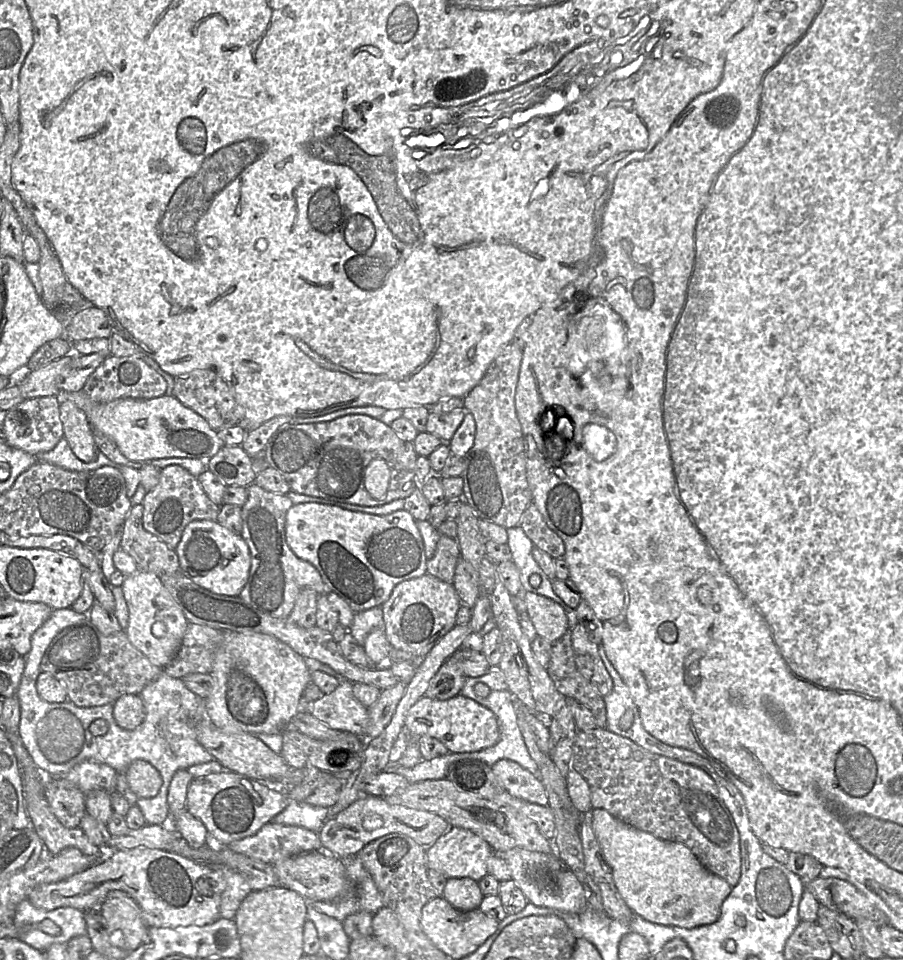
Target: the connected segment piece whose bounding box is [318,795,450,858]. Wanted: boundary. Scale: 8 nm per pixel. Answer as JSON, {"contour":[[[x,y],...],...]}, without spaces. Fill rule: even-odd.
{"contour":[[[360,795],[343,811],[330,815],[318,831],[322,850],[338,858],[356,856],[368,843],[391,833],[402,833],[423,847],[432,845],[450,825],[435,813],[392,805],[383,797]]]}

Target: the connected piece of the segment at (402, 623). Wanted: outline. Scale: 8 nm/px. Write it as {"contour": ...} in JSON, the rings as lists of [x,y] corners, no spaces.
{"contour":[[[428,573],[397,584],[389,599],[381,606],[385,634],[390,645],[424,658],[433,646],[456,626],[456,615],[461,601],[454,586]]]}

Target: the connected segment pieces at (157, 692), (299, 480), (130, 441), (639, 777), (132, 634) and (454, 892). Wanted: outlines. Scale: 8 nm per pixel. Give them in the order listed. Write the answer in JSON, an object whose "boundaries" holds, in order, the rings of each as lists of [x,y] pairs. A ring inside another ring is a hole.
{"boundaries":[[[[71,607],[53,610],[51,616],[32,635],[31,649],[25,657],[25,668],[17,690],[20,705],[19,737],[45,777],[60,776],[84,761],[107,764],[123,774],[135,760],[151,763],[160,772],[163,784],[155,797],[138,798],[136,805],[148,824],[168,825],[168,791],[176,771],[215,759],[197,739],[197,726],[208,719],[205,699],[190,691],[181,679],[172,678],[162,671],[157,679],[139,693],[146,715],[141,725],[134,730],[125,730],[116,723],[113,704],[78,707],[69,700],[61,703],[43,700],[37,692],[36,681],[41,673],[40,663],[45,651],[62,630],[87,619],[89,612],[77,613]],[[96,720],[104,720],[108,725],[107,732],[102,736],[93,736],[90,732],[90,726]]],[[[349,414],[317,423],[287,423],[277,429],[263,450],[267,465],[284,477],[292,492],[361,506],[381,506],[407,498],[420,485],[415,473],[417,456],[412,442],[405,440],[380,419],[364,414]],[[375,458],[384,459],[390,470],[387,492],[380,499],[372,498],[364,485],[364,470]]],[[[83,390],[60,391],[56,397],[60,404],[65,400],[76,404],[86,414],[92,429],[111,438],[121,453],[132,461],[150,462],[171,457],[207,461],[224,446],[208,422],[173,395],[153,399],[124,398],[107,403],[93,401]]],[[[578,730],[573,744],[572,768],[586,780],[594,809],[604,809],[619,820],[653,836],[687,846],[711,873],[734,887],[741,876],[740,836],[731,813],[713,779],[698,767],[649,752],[632,740],[609,730]]],[[[138,570],[126,577],[121,588],[129,610],[127,638],[154,665],[164,669],[179,650],[189,622],[158,575]]],[[[467,877],[447,879],[442,897],[459,911],[478,909],[484,895],[478,882]]]]}

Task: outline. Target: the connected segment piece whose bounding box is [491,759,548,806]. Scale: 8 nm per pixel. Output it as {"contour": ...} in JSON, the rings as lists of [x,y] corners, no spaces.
{"contour":[[[501,759],[491,768],[499,785],[510,795],[529,803],[548,805],[548,796],[540,779],[518,763]]]}

